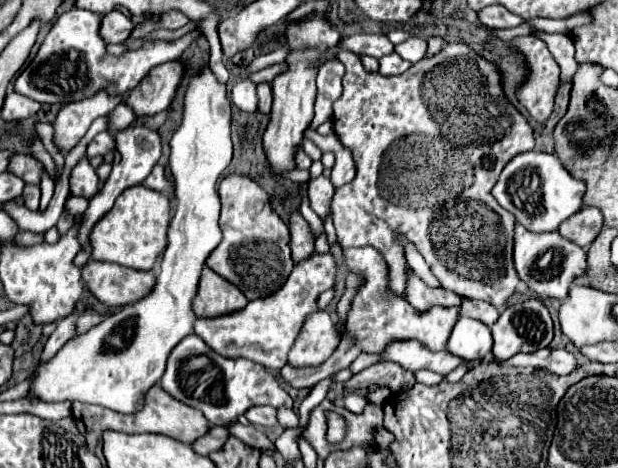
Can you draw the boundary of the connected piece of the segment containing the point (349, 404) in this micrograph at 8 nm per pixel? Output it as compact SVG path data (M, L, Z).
M355 393L345 395L343 401L345 401L345 409L349 409L349 411L353 411L353 413L361 413L363 407L367 405L367 401L365 401L361 395L355 395Z

